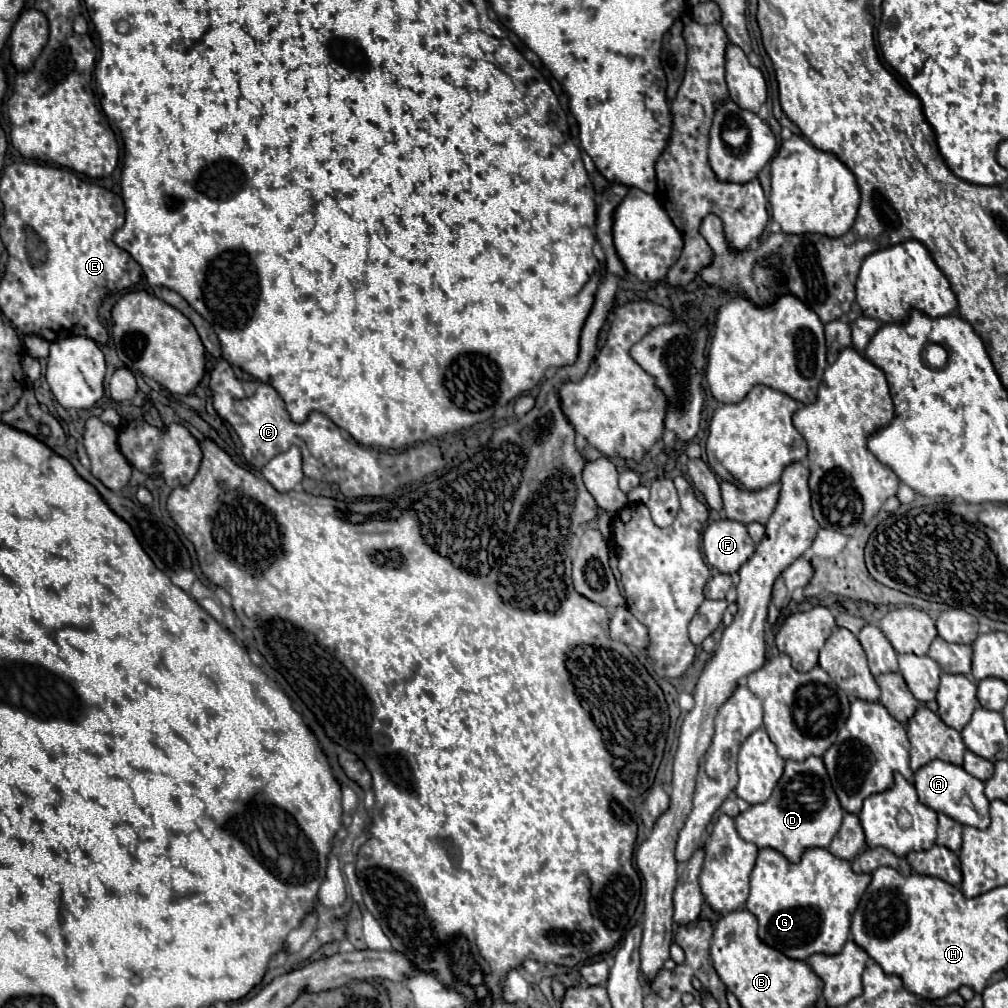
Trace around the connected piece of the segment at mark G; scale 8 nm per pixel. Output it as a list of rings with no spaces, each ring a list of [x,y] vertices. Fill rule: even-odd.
[[[765,847],[759,849],[745,907],[759,921],[759,937],[787,957],[807,959],[813,953],[835,955],[849,939],[851,917],[869,883],[869,873],[853,873],[851,863],[835,857],[829,849],[805,849],[801,861],[791,863],[779,851]]]

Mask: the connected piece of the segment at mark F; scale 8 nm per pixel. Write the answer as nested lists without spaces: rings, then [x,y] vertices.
[[[719,519],[707,525],[703,533],[703,549],[711,567],[721,573],[735,573],[753,555],[755,543],[743,523]]]

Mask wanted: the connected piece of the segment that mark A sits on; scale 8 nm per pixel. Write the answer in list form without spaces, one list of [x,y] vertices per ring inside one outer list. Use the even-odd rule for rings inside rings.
[[[933,759],[931,763],[923,765],[915,773],[915,789],[917,789],[919,801],[923,805],[931,807],[933,811],[945,813],[945,815],[949,815],[951,819],[955,819],[961,825],[971,825],[971,827],[977,827],[977,829],[987,829],[989,827],[989,801],[987,801],[987,797],[983,793],[983,789],[985,789],[983,781],[975,779],[973,775],[969,775],[963,767],[947,763],[947,761],[941,761],[941,759]],[[963,795],[971,797],[973,807],[959,805],[959,799]]]

